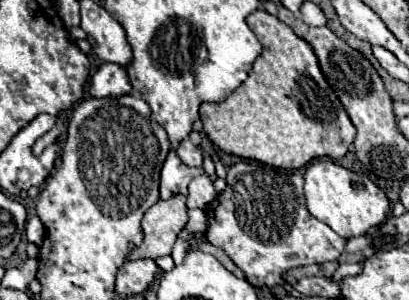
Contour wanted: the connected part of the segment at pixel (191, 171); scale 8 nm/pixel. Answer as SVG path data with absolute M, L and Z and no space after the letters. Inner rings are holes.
M170 149L160 171L160 199L170 199L178 193L186 195L188 183L198 175L204 175L204 169L184 165L176 151Z

